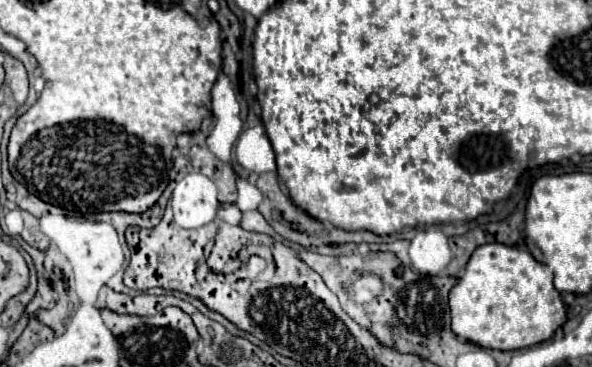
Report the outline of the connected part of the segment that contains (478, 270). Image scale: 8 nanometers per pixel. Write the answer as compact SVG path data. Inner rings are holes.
M501 243L473 251L463 277L449 293L451 329L479 347L515 351L551 339L567 321L567 307L553 285L553 273L531 253Z

